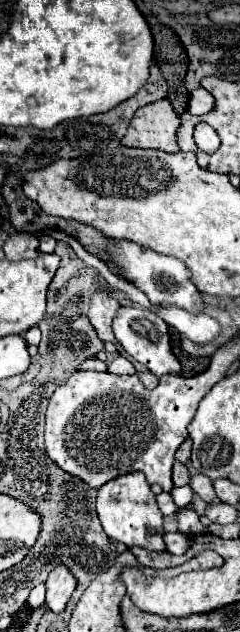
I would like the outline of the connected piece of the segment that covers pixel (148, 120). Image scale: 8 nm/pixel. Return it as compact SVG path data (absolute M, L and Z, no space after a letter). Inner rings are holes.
M168 99L144 105L136 111L126 135L122 137L122 145L174 153L178 151L178 125L180 117Z

